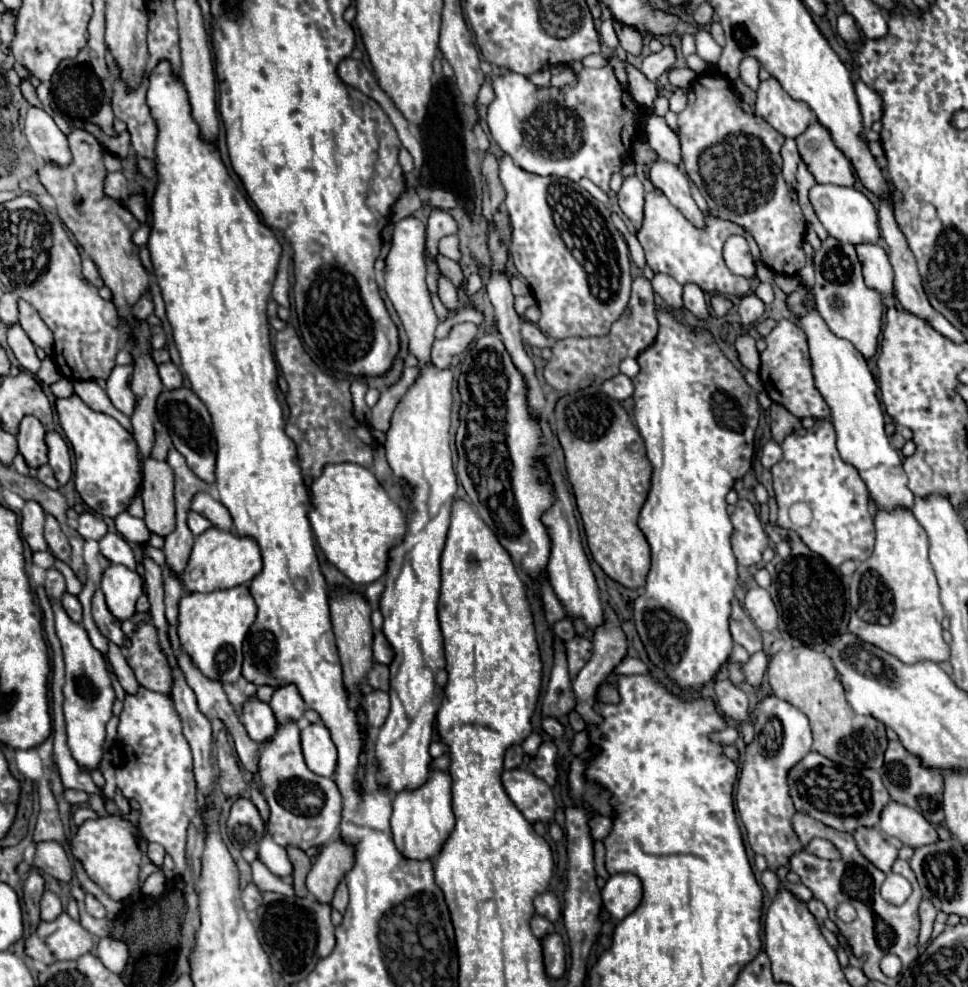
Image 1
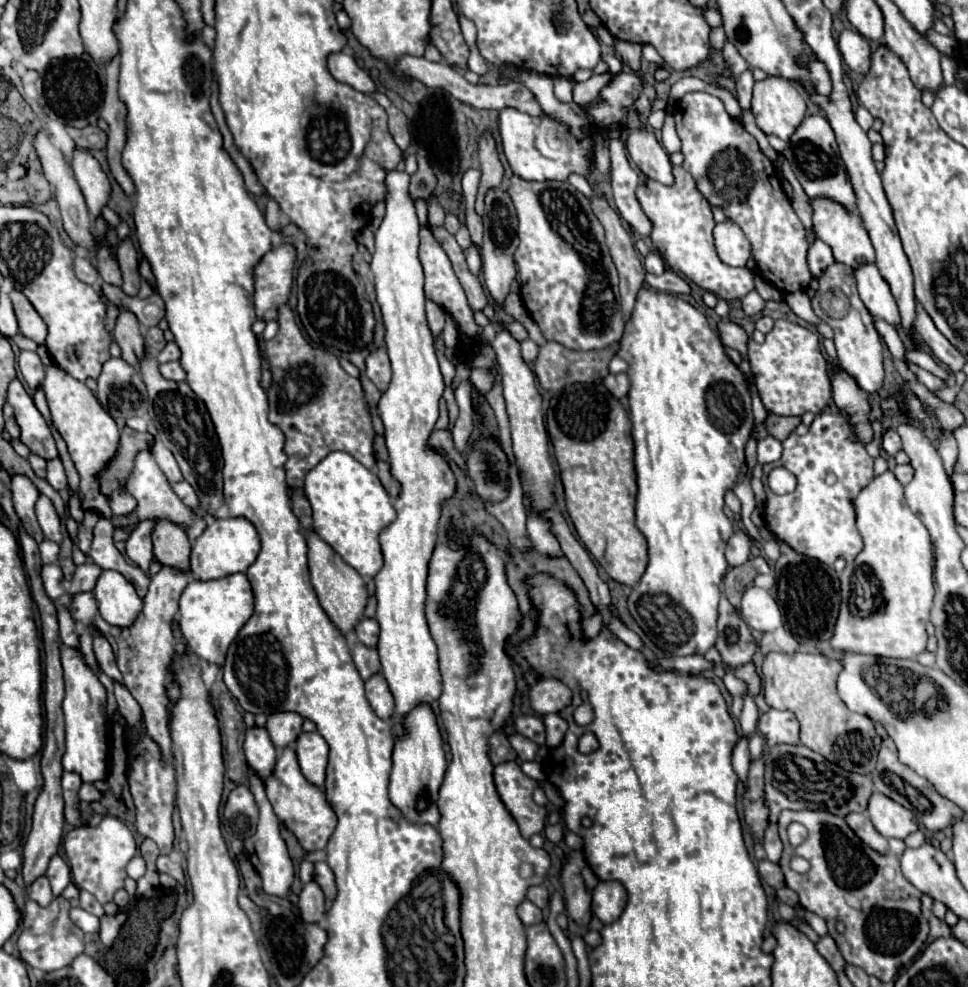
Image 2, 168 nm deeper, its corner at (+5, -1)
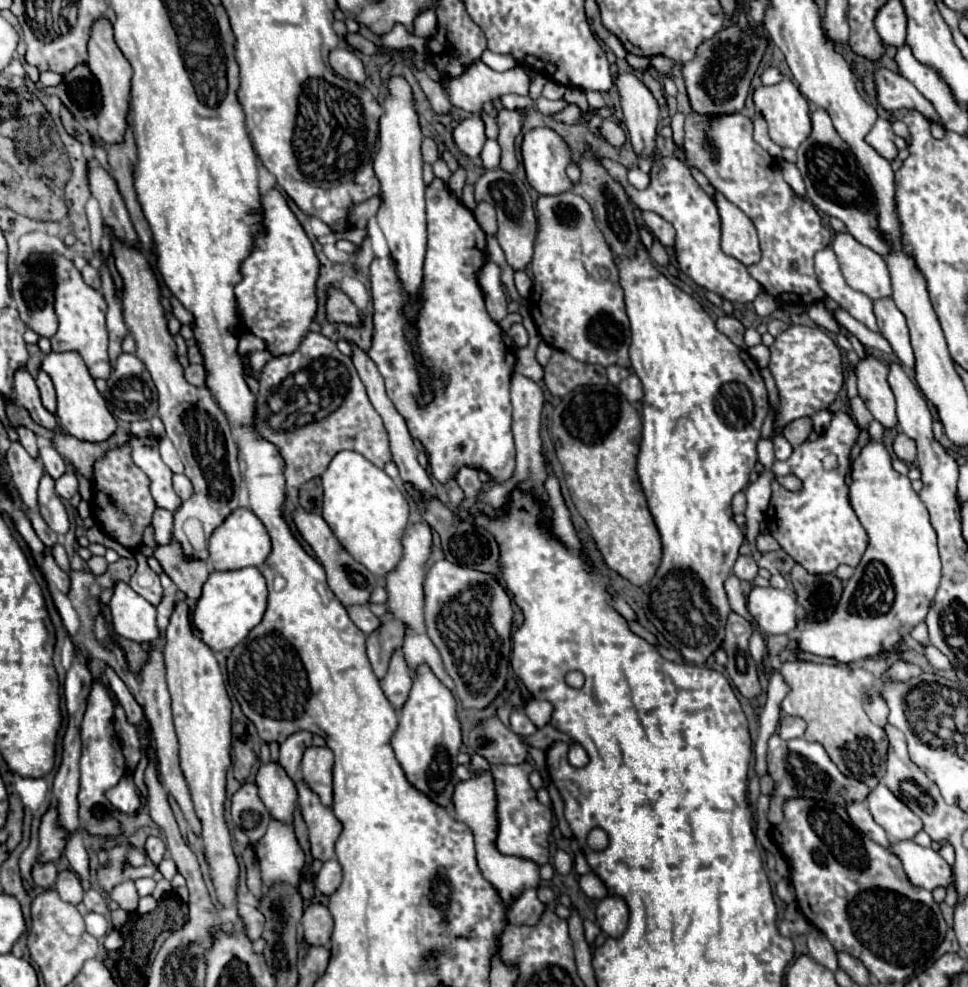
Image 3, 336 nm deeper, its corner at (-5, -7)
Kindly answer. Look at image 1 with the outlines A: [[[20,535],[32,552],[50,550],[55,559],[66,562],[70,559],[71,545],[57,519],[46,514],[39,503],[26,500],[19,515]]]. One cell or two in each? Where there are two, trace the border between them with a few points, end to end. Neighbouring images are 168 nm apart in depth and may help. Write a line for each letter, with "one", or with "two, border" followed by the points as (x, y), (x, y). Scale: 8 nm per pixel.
A: two, border (46, 514), (43, 524), (43, 537), (48, 548)

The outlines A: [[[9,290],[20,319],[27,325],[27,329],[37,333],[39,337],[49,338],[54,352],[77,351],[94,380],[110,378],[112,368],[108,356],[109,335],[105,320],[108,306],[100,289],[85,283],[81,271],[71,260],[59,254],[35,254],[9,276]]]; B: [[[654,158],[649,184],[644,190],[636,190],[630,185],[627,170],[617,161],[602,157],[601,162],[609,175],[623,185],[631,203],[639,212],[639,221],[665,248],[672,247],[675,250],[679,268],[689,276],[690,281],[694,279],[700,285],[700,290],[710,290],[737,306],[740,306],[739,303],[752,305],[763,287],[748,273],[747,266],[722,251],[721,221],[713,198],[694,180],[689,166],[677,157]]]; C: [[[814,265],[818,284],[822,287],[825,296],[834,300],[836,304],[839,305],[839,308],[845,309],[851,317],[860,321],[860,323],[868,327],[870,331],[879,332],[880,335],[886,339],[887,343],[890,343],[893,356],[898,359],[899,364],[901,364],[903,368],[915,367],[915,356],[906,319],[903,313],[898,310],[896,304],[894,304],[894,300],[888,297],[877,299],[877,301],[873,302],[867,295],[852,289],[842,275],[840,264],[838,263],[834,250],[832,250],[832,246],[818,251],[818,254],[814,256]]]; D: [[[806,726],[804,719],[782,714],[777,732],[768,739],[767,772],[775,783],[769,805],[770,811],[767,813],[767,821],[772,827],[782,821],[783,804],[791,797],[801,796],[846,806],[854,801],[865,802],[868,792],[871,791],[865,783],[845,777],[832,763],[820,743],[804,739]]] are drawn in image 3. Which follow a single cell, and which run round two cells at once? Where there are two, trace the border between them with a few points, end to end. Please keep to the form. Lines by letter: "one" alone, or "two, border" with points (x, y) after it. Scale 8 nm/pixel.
A: two, border (50, 255), (55, 284), (54, 311), (58, 325), (54, 334), (49, 338)
B: two, border (638, 211), (648, 209), (659, 214), (670, 223), (675, 230), (673, 248)
C: two, border (873, 302), (872, 310), (878, 331)
D: two, border (776, 732), (785, 739), (802, 738)

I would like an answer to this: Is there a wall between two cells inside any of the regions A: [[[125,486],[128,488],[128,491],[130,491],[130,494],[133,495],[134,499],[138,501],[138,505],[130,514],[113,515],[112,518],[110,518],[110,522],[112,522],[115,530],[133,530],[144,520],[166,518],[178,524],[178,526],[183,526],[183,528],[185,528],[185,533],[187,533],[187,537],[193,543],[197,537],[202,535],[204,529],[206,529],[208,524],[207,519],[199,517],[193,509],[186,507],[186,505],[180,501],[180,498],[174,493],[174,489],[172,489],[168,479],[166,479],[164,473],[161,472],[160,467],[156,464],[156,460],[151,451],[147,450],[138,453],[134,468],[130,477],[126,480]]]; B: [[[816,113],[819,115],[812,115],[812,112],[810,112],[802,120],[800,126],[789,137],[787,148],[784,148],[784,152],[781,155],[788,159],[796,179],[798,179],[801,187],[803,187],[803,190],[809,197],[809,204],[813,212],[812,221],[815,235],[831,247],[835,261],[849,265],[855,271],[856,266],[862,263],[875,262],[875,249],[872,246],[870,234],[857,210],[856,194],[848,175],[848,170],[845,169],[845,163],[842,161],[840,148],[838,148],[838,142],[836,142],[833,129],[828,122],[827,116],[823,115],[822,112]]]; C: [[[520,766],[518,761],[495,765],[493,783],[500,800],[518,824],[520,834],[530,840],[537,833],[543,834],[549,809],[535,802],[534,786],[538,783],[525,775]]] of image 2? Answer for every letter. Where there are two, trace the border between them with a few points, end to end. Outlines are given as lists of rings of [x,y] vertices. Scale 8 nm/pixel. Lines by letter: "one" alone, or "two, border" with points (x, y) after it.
A: one
B: two, border (809, 198), (819, 195), (831, 197), (848, 208), (856, 210)
C: one

